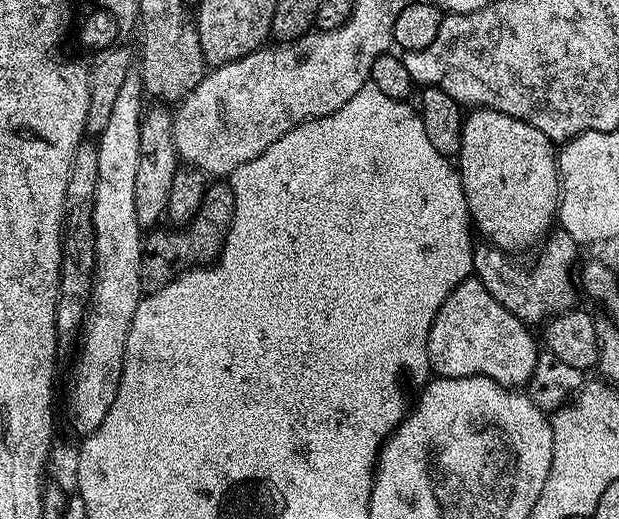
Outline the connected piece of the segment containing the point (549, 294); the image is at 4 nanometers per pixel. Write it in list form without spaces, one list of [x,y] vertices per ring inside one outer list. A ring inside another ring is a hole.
[[[560,226],[554,227],[543,243],[536,249],[537,261],[528,268],[520,264],[502,248],[494,248],[488,242],[481,242],[473,249],[473,276],[515,318],[530,326],[544,325],[554,316],[561,316],[574,307],[579,297],[579,288],[575,283],[575,265],[578,263],[579,245],[567,230]],[[573,263],[574,268],[573,268]]]

